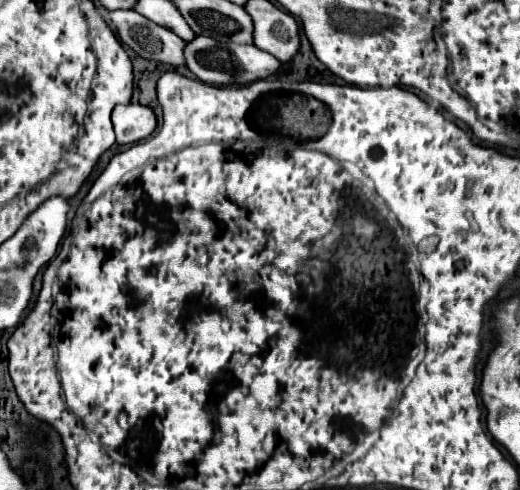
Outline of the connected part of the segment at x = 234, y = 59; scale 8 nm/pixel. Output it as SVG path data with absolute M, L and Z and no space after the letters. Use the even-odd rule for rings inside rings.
M194 36L192 40L186 42L184 46L184 60L186 60L186 66L190 72L194 72L202 82L208 82L208 84L250 84L252 80L258 80L258 78L268 78L272 76L278 68L280 68L280 62L256 48L254 44L236 44L236 42L230 42L230 40L216 40L212 36Z

